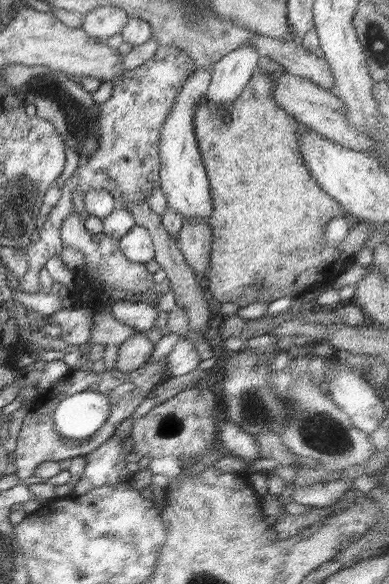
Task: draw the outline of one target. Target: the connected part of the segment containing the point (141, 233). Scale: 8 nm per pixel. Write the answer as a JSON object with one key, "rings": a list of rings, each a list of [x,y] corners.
{"rings":[[[135,225],[118,240],[123,255],[133,263],[148,264],[154,260],[155,247],[148,229]]]}

